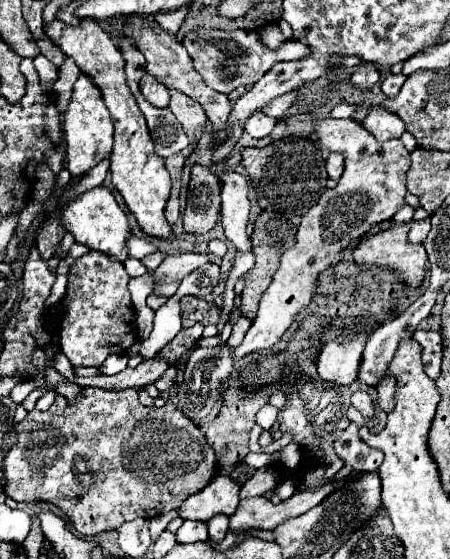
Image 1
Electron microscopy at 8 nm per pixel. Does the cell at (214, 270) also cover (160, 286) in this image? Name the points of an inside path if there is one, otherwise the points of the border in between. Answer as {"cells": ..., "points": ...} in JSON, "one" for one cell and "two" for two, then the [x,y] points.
{"cells":"two","points":[[176,294],[184,277],[187,277],[192,271],[204,265],[204,263],[212,261]]}

